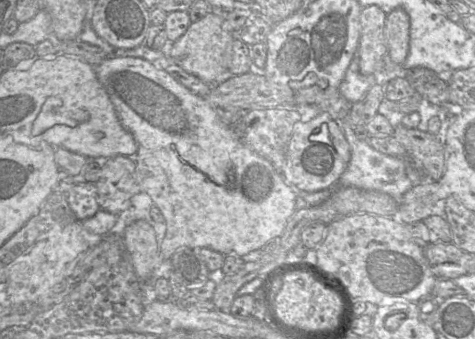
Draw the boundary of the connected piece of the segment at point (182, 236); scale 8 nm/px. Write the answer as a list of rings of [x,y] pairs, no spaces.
[[[107,57],[95,67],[95,72],[115,108],[121,125],[133,136],[137,144],[135,165],[137,166],[137,181],[141,191],[146,192],[151,197],[153,204],[158,207],[164,217],[166,232],[160,245],[162,262],[170,259],[180,247],[208,248],[219,252],[224,257],[227,255],[243,257],[261,248],[270,240],[281,236],[287,222],[297,209],[298,192],[285,181],[282,174],[268,160],[250,149],[231,128],[222,123],[216,109],[204,97],[192,93],[166,71],[142,58]]]

